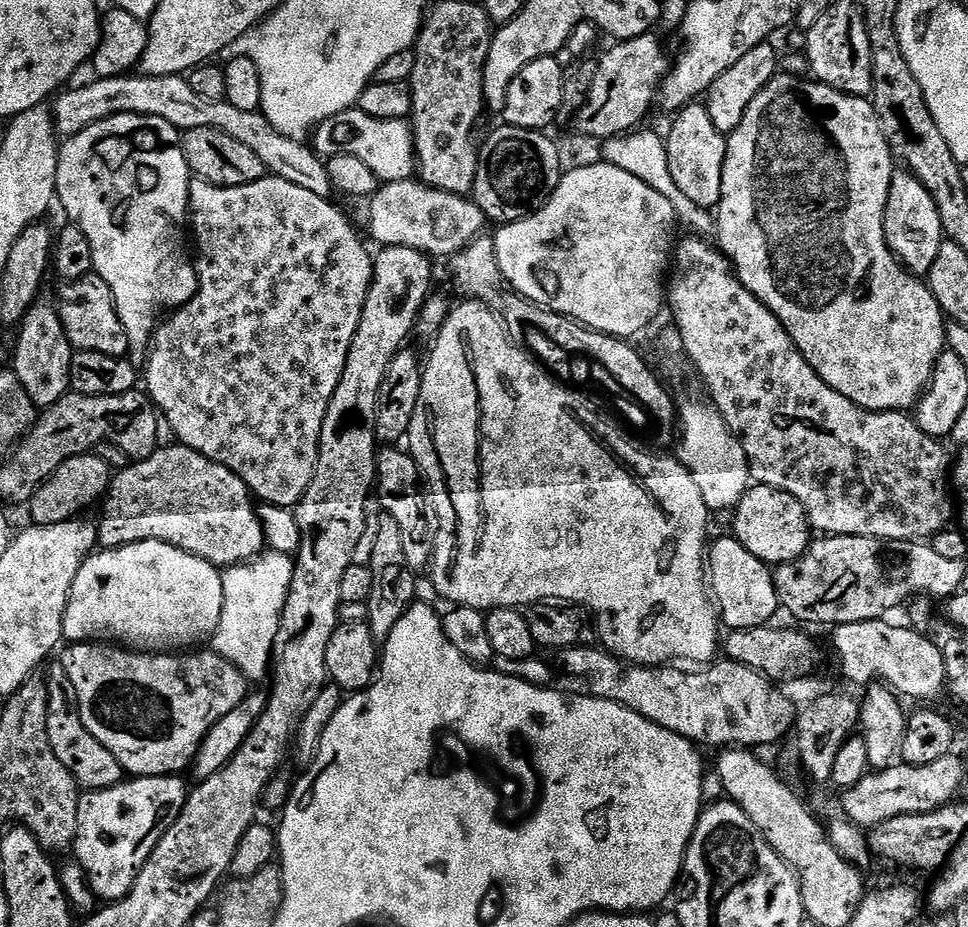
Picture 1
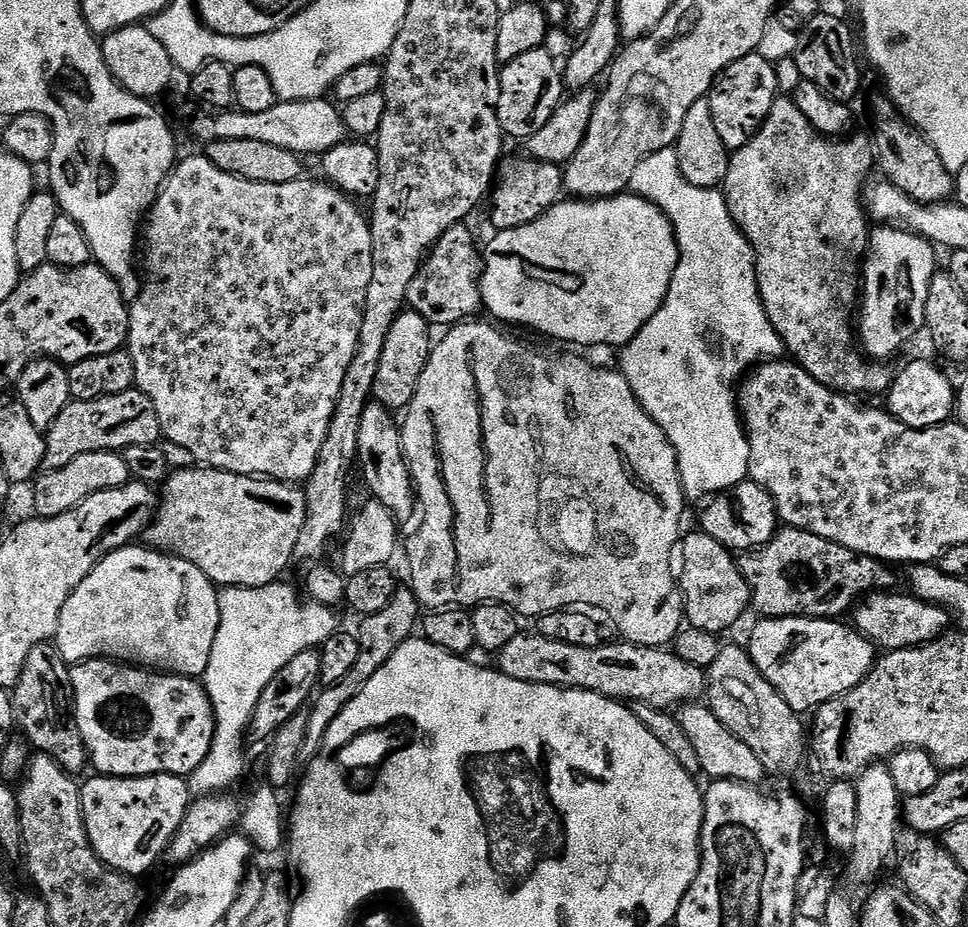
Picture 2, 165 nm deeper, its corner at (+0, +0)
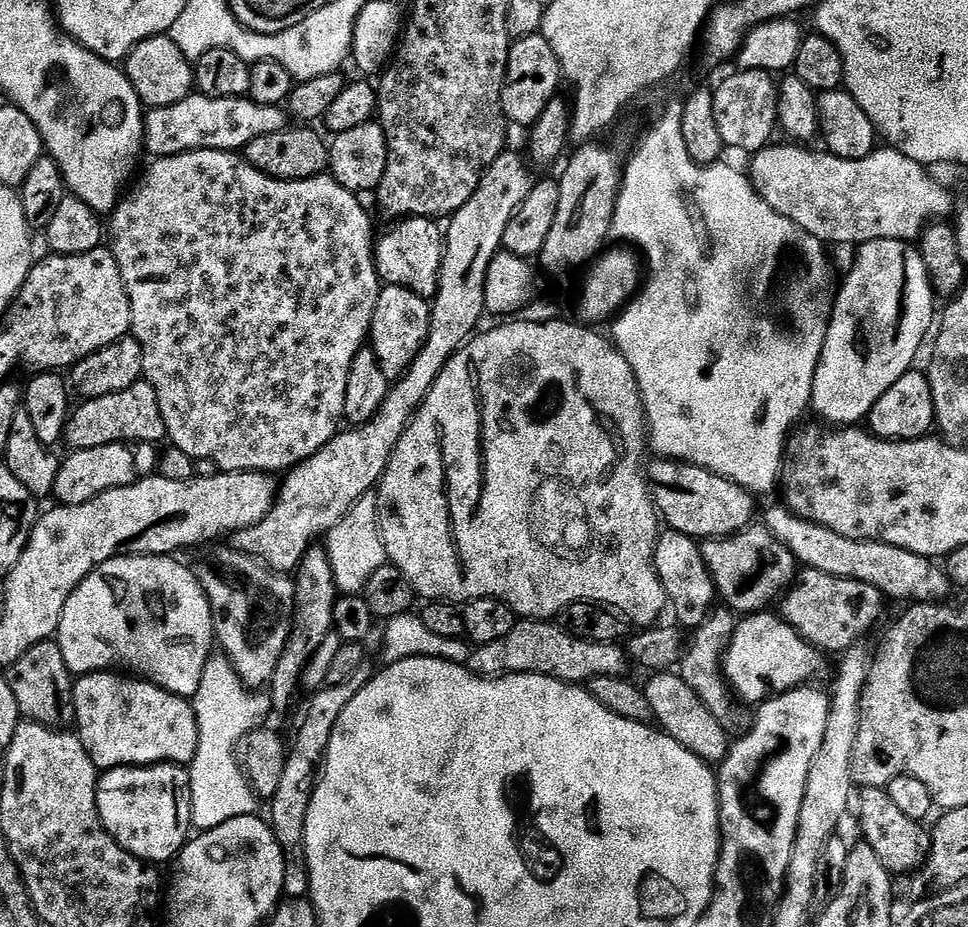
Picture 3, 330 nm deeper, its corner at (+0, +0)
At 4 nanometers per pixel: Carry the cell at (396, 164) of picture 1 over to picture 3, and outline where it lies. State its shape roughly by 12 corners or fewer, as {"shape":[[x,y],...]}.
{"shape":[[193,94],[144,118],[152,158],[243,150],[283,107]]}

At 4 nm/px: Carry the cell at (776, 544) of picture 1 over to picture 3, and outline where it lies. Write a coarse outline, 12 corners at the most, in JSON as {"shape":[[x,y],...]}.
{"shape":[[693,464],[646,468],[671,531],[703,542],[753,527],[753,493]]}

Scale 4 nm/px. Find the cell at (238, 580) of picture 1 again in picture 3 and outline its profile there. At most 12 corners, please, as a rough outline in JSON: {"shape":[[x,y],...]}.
{"shape":[[209,656],[188,769],[201,832],[259,811],[238,749],[271,697]]}

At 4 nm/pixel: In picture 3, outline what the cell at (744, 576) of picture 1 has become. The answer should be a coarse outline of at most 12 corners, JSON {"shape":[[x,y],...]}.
{"shape":[[661,531],[656,573],[681,629],[718,600],[700,544]]}

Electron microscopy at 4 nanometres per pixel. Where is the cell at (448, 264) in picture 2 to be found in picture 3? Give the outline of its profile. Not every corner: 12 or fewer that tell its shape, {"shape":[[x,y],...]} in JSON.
{"shape":[[416,216],[375,239],[385,285],[436,296],[445,233]]}

